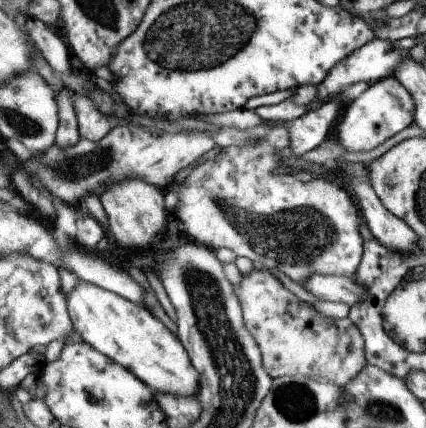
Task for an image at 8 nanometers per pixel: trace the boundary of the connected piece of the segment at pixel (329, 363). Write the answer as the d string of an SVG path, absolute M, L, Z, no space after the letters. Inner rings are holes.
M253 269L247 275L241 274L241 280L234 288L237 297L242 302L243 319L246 321L247 329L262 349L263 367L274 379L300 374L311 379L331 381L331 383L345 386L367 367L369 361L366 357L366 338L363 337L359 326L351 321L351 317L331 319L319 313L319 309L315 309L311 303L301 301L299 297L285 289L281 281L271 274L269 269Z

